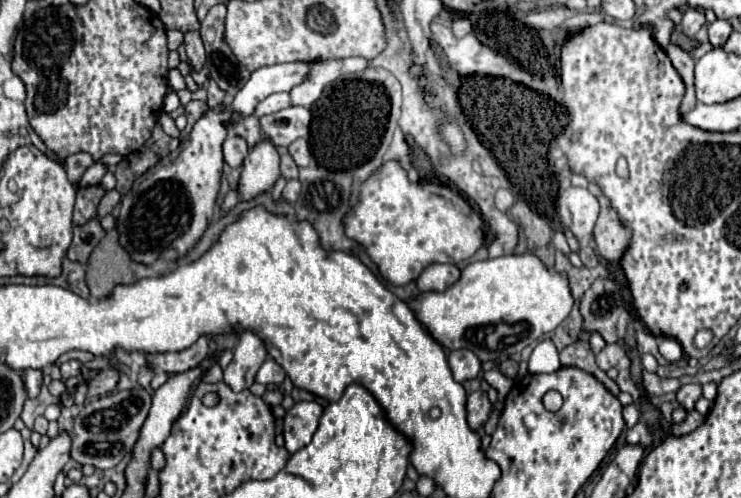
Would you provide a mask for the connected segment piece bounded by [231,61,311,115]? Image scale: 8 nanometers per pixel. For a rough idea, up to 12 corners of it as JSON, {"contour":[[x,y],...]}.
{"contour":[[293,61],[253,71],[231,109],[251,115],[267,95],[307,79],[309,63]]}

